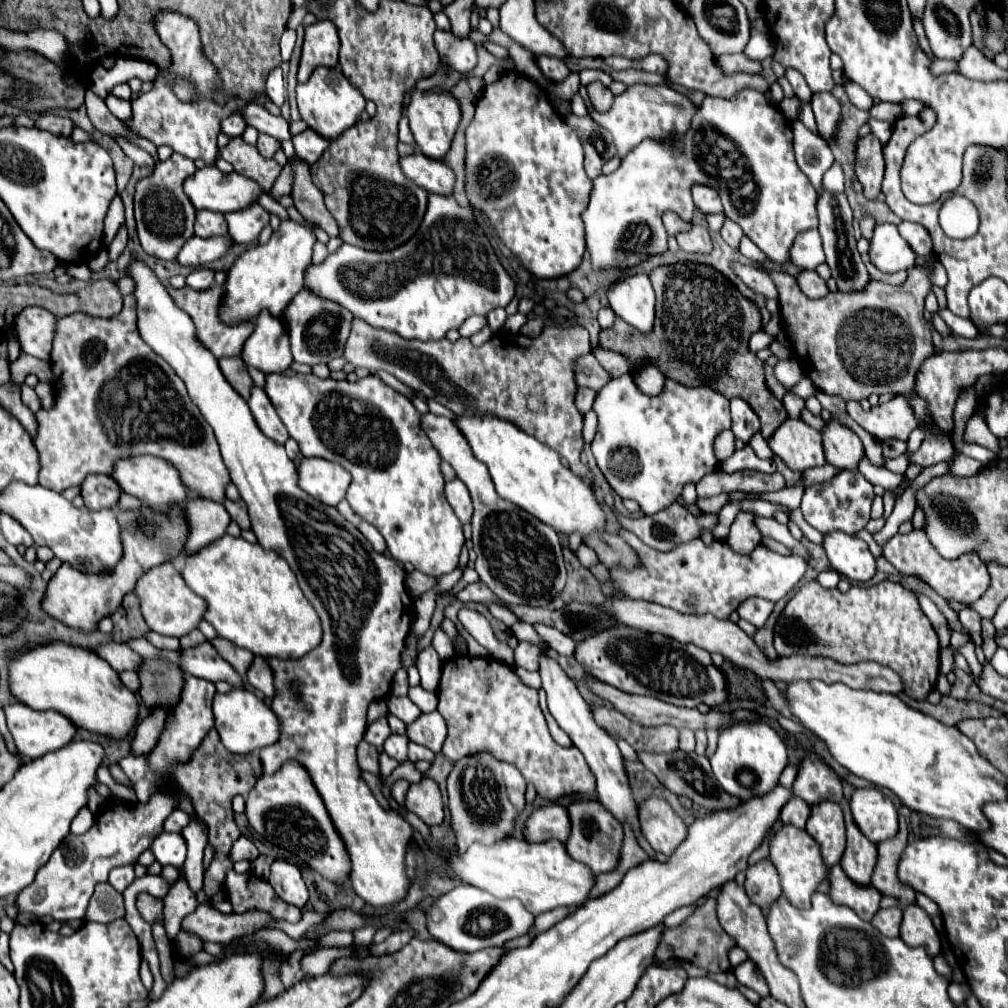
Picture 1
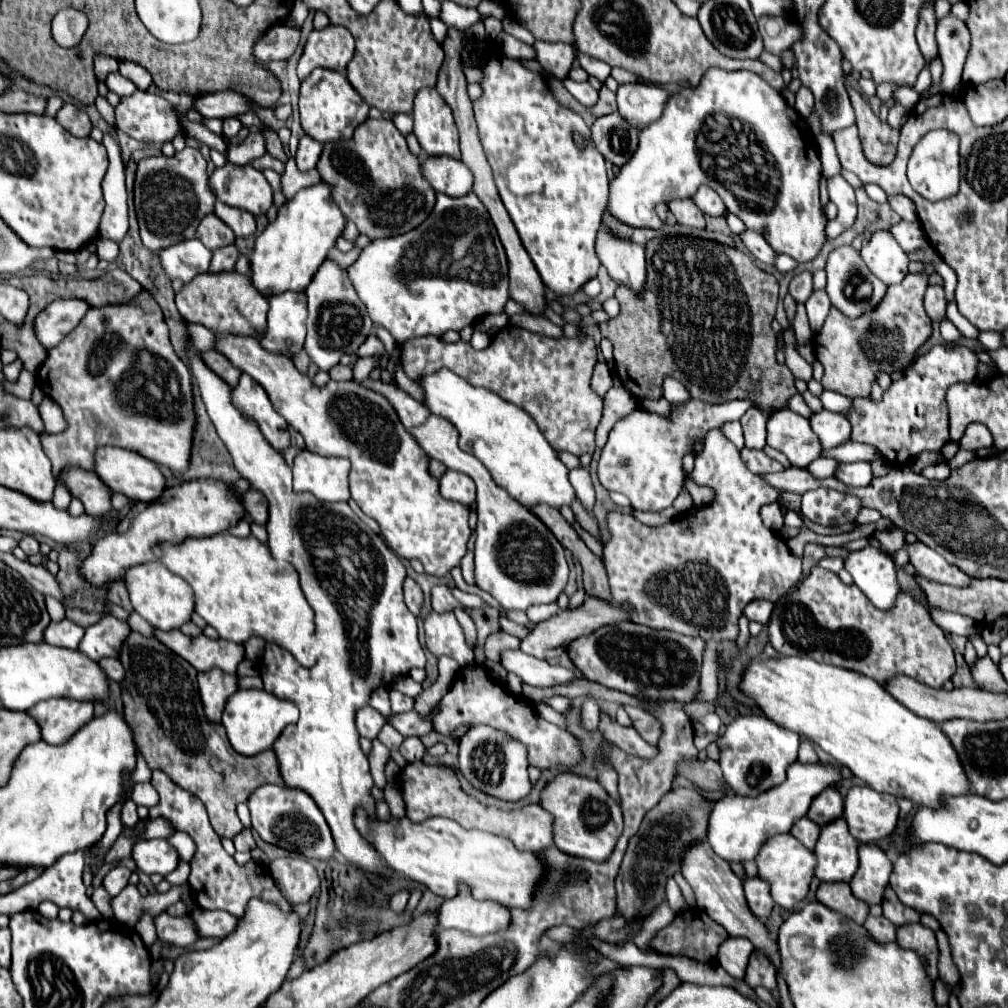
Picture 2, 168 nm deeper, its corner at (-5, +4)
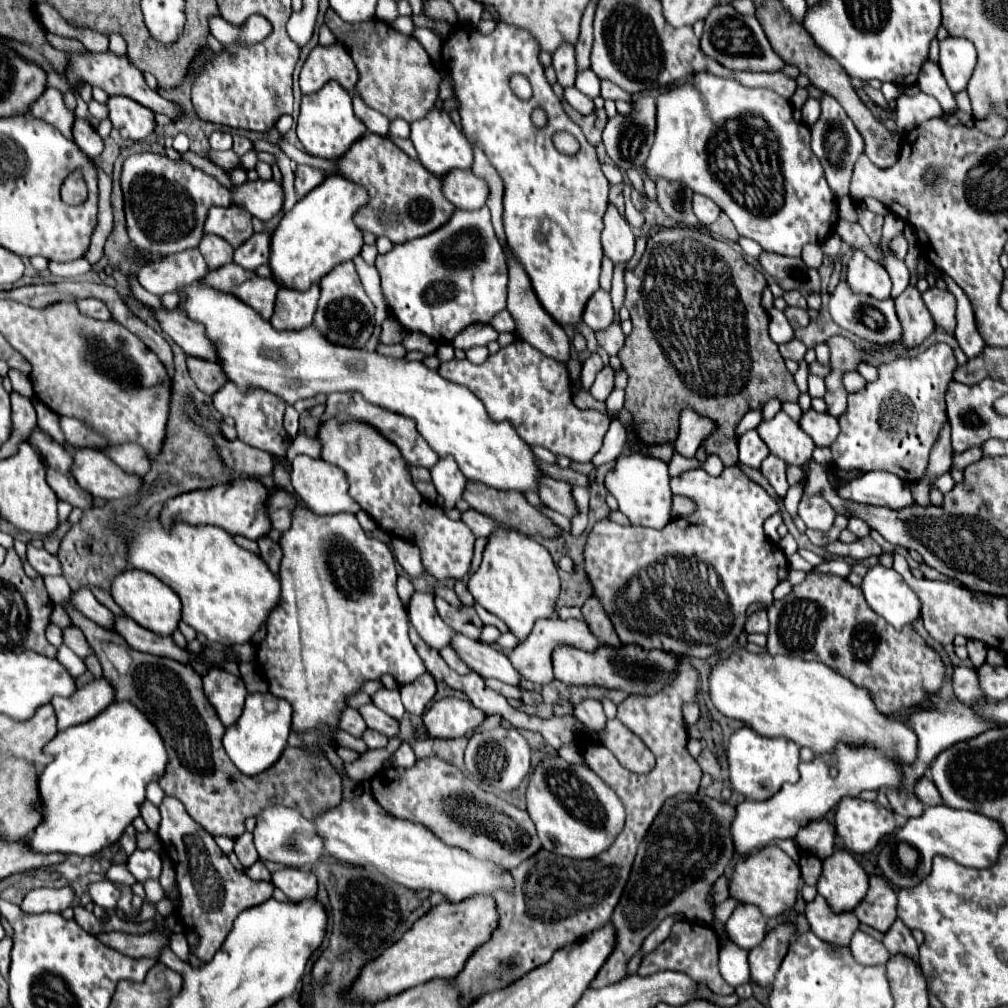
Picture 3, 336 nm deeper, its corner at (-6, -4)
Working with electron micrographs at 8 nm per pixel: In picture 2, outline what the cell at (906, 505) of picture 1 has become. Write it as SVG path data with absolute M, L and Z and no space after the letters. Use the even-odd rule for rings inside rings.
M970 424L960 440L960 448L964 450L980 450L980 448L992 448L992 446L994 446L994 438L990 430L986 430L986 426L982 424Z

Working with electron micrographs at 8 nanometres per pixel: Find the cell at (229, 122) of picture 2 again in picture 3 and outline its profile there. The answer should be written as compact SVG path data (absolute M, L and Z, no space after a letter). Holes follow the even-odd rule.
M217 130L217 132L213 132L213 134L209 136L209 144L211 144L213 150L229 150L231 144L233 144L233 142L231 142L231 134Z

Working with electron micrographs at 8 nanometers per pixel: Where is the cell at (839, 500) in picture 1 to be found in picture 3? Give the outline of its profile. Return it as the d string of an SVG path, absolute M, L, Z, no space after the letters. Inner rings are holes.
M803 496L799 502L799 518L811 530L829 532L835 522L835 510L819 496Z

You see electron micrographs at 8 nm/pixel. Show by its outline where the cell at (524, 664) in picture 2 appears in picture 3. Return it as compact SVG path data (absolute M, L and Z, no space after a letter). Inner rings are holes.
M457 634L451 644L459 650L463 662L467 662L467 666L471 666L471 670L479 676L497 678L511 686L517 686L523 680L517 668L511 666L511 660L497 648L483 642L471 642L471 638L463 638L463 634Z

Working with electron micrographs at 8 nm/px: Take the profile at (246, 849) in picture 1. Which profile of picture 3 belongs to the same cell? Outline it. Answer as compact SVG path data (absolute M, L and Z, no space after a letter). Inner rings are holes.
M245 832L245 834L241 834L241 836L235 840L235 854L237 854L239 862L241 862L245 868L249 868L253 862L259 860L259 854L257 854L257 850L255 850L255 846L253 846L253 834L251 834L251 832Z

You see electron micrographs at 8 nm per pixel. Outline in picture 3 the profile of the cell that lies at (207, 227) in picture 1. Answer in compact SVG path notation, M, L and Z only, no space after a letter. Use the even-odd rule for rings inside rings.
M205 234L199 244L199 250L201 250L209 270L215 270L233 260L233 248L229 246L229 242L223 242L223 238L219 238L215 234Z

